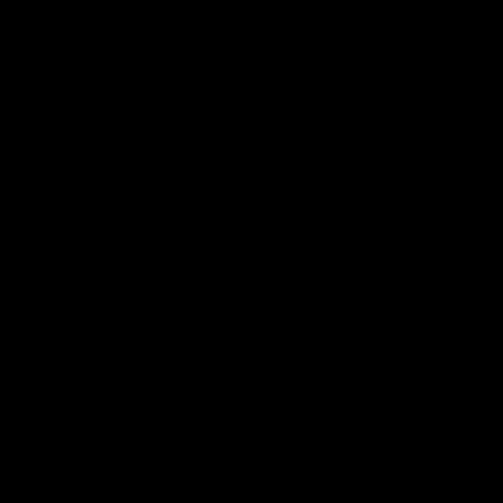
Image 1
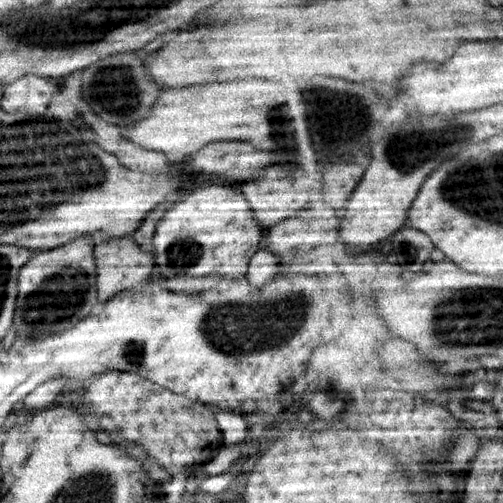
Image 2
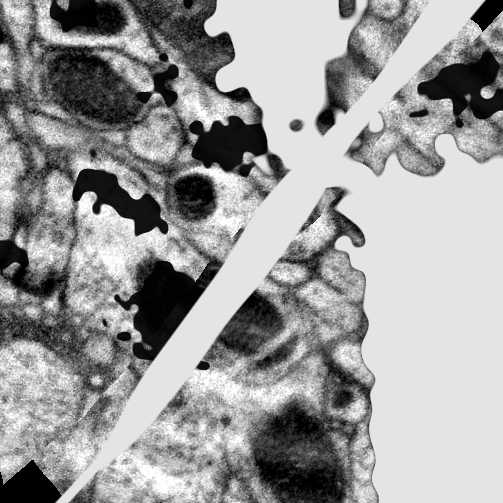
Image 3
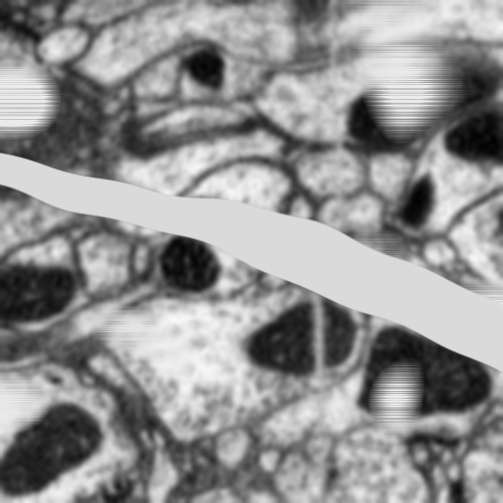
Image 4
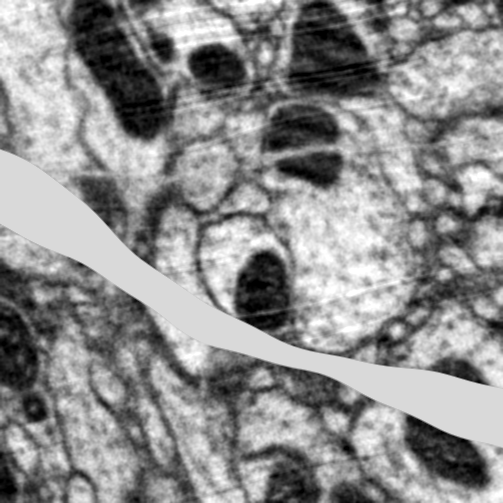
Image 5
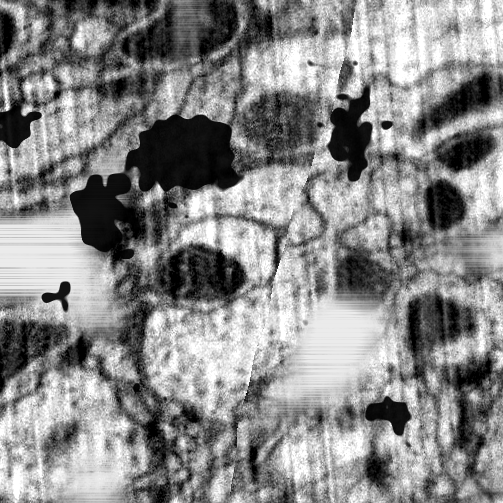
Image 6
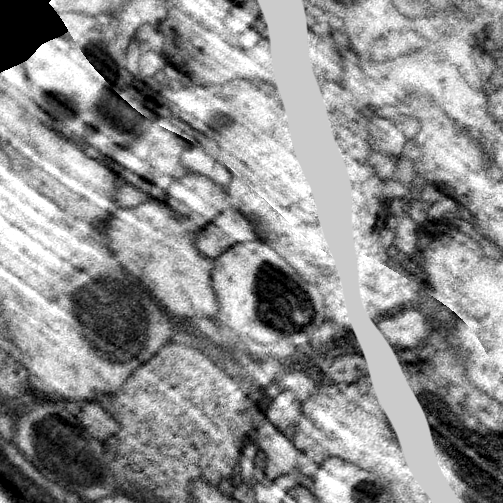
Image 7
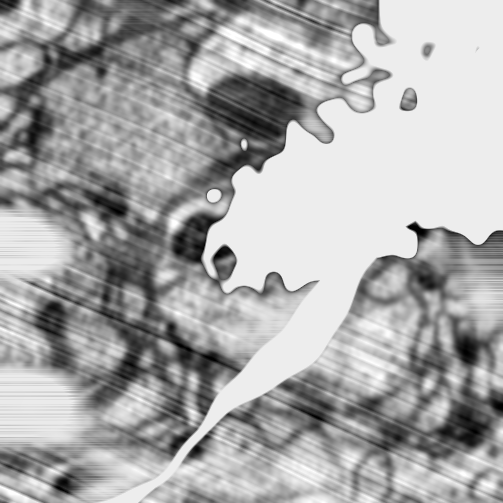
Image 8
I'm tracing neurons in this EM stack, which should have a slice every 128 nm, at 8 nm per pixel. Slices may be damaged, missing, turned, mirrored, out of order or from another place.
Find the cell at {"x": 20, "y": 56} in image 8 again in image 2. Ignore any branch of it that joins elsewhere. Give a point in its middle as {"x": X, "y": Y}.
{"x": 33, "y": 95}

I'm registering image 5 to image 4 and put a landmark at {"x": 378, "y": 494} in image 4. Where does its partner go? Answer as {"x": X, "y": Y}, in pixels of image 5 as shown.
{"x": 459, "y": 83}

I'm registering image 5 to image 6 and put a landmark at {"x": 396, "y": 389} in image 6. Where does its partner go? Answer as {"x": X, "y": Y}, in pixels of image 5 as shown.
{"x": 395, "y": 84}

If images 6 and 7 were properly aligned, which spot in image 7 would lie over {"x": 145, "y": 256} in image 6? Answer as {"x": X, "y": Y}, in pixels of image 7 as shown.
{"x": 287, "y": 369}

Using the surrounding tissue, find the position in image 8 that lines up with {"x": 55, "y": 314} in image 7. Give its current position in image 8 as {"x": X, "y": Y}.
{"x": 306, "y": 61}

